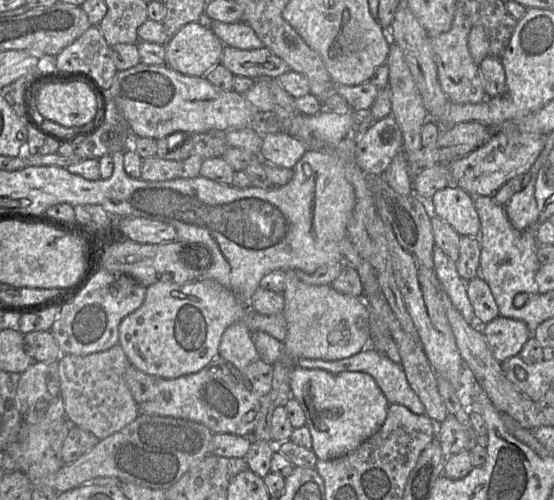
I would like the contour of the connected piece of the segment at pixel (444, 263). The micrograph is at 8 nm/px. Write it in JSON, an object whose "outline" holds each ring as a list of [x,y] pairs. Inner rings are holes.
{"outline":[[[436,245],[433,251],[433,259],[435,273],[443,290],[465,321],[475,327],[473,307],[467,294],[467,281],[460,277],[455,262],[448,258]]]}

